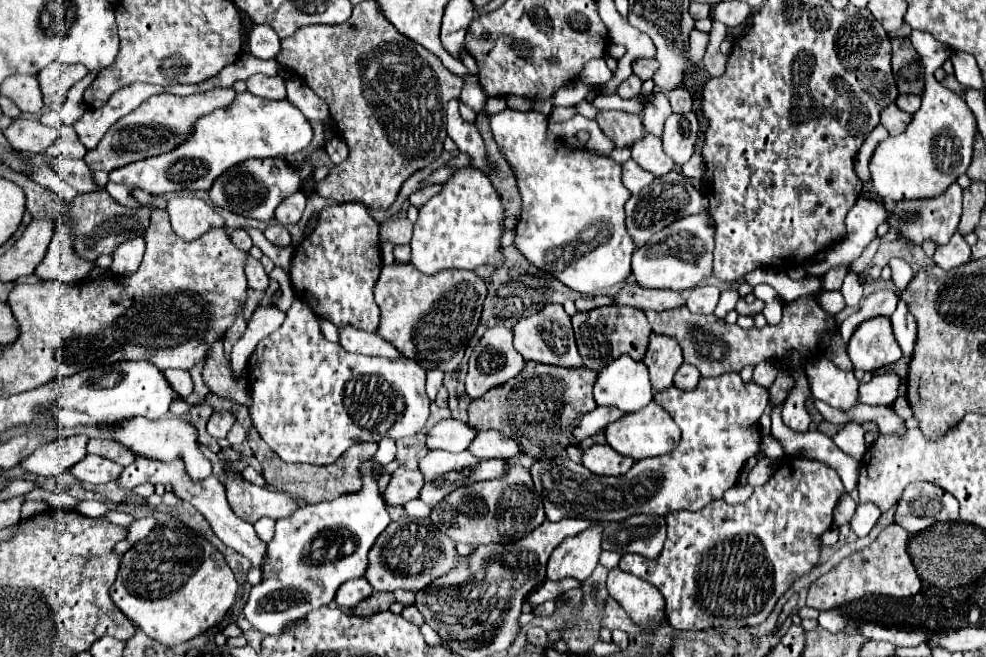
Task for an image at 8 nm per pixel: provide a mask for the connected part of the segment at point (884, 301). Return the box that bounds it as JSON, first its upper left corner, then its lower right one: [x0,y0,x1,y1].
[838,289,898,343]

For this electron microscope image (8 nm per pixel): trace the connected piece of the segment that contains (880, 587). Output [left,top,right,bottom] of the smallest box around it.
[806,523,920,611]

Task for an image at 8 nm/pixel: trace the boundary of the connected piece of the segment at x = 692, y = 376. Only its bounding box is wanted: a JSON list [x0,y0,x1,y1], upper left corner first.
[674,363,700,391]

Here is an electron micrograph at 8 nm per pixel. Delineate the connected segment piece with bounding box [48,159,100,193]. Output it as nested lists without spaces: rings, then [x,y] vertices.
[[[50,159],[48,163],[60,175],[60,179],[72,185],[78,193],[92,193],[100,189],[94,181],[94,173],[82,159]]]

